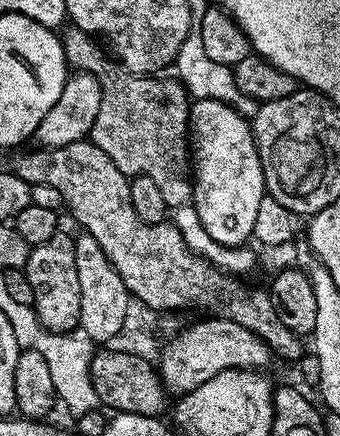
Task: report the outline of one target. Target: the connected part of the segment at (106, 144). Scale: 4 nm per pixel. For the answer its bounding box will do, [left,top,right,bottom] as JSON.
[60,26,194,209]

